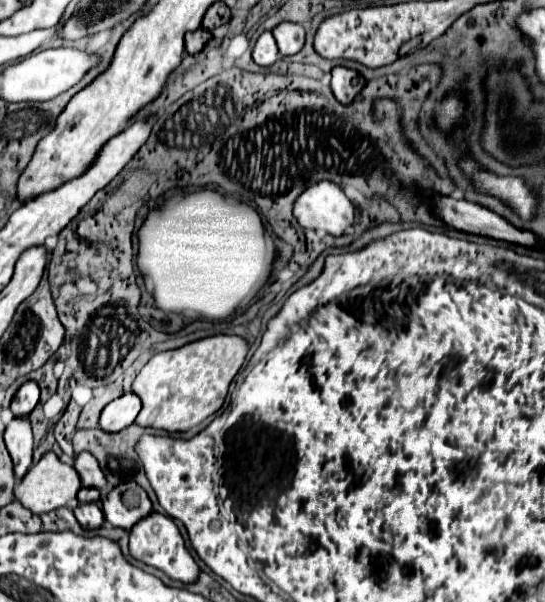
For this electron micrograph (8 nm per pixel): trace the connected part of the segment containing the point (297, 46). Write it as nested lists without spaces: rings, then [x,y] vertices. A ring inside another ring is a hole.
[[[281,23],[271,33],[283,57],[299,53],[305,45],[305,29],[299,23]]]

